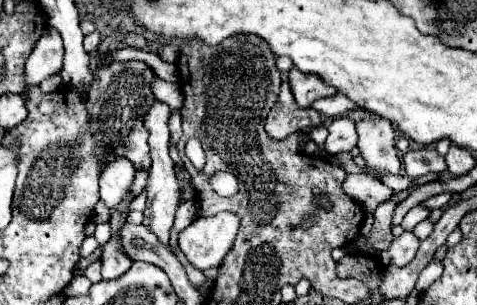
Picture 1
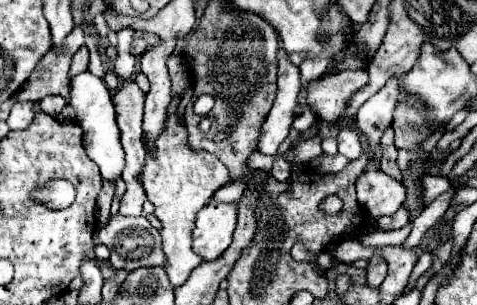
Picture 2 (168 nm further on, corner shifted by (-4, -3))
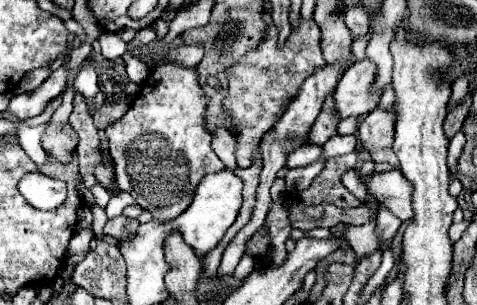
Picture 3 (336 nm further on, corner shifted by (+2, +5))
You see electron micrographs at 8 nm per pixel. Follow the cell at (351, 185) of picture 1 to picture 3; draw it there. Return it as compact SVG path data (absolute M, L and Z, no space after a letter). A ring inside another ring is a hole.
M400 170L372 172L368 176L360 176L360 182L366 186L368 194L372 194L376 202L386 206L396 218L400 218L402 222L412 218L412 190L408 188L408 182L404 180Z

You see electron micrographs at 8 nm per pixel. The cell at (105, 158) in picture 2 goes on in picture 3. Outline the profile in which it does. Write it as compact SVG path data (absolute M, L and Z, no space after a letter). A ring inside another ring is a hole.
M92 60L84 62L78 76L74 78L74 90L78 94L82 94L86 100L92 100L98 92L100 92L100 86L98 86L98 74L96 74L96 66Z

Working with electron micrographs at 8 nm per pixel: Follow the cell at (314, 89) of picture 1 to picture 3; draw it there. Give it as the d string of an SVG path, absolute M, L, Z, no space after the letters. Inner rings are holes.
M370 60L354 62L344 76L340 78L340 84L334 90L334 116L344 120L350 116L368 114L378 106L376 96L368 96L368 88L374 80L374 64Z

